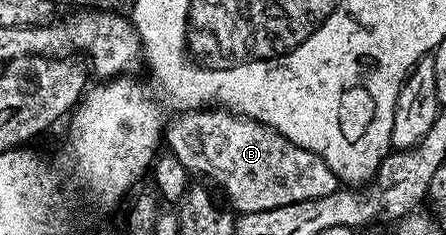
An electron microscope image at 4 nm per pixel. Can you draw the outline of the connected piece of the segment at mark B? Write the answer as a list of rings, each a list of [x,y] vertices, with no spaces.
[[[210,106],[201,110],[182,110],[175,116],[178,117],[171,122],[170,129],[168,124],[164,132],[165,143],[166,140],[170,143],[169,151],[195,177],[211,176],[230,199],[229,207],[235,213],[276,210],[276,206],[292,206],[292,202],[324,198],[324,194],[332,194],[340,187],[340,177],[329,168],[324,158],[312,150],[304,150],[301,144],[288,142],[277,128],[270,128],[260,120],[247,120],[245,115],[215,110]]]

